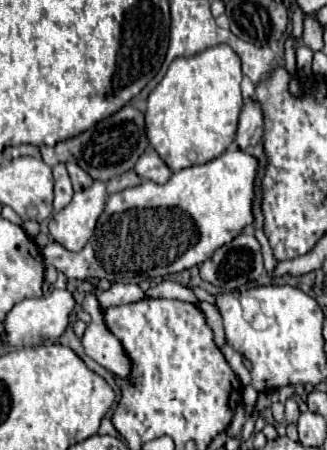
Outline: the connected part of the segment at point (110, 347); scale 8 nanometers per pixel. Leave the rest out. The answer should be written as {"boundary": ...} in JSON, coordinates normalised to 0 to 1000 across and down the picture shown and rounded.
{"boundary":[[[272,651],[248,673],[248,682],[278,700],[278,718],[254,744],[260,789],[272,789],[278,798],[291,798],[303,811],[346,824],[352,833],[388,838],[401,824],[394,798],[382,793],[364,753],[339,744],[333,731],[315,722],[315,687],[303,678],[303,656]]]}

